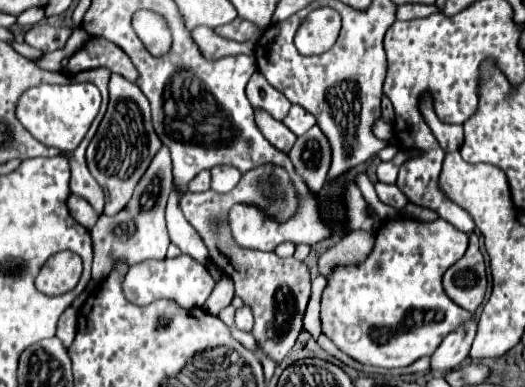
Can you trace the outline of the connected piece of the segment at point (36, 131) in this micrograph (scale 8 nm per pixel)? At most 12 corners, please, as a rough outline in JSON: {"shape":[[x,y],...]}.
{"shape":[[92,83],[28,89],[16,115],[44,145],[80,145]]}

